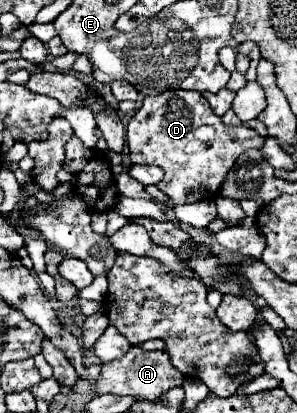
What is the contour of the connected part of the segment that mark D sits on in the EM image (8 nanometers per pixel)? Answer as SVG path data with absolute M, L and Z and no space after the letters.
M169 90L159 96L147 96L127 126L129 160L133 164L155 164L165 172L157 188L167 196L167 208L215 196L239 154L249 148L261 148L263 140L265 138L245 124L223 124L221 118L211 112L201 92L189 90Z

